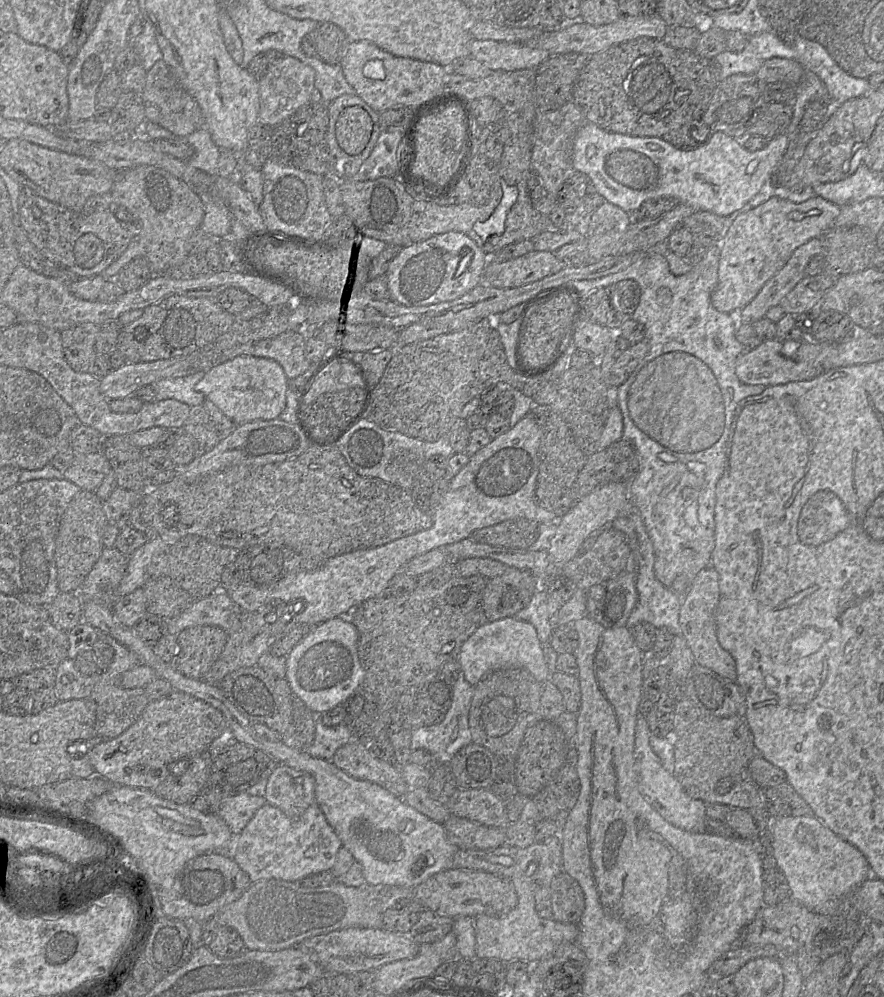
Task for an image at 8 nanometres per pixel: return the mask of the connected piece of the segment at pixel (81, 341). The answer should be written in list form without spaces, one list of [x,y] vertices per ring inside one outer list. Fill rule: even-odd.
[[[83,323],[61,333],[65,359],[74,371],[85,373],[93,365],[97,357],[95,341],[100,327],[94,323]]]

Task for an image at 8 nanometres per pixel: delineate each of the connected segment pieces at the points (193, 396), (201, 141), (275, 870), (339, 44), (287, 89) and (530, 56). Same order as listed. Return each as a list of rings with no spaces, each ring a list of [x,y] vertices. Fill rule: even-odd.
[[[197,371],[182,377],[170,377],[152,384],[156,401],[175,399],[190,407],[206,401],[205,396],[195,390],[195,385],[203,378],[205,371]]]
[[[206,126],[194,131],[186,139],[195,149],[194,155],[187,163],[210,175],[218,174],[217,165],[222,149],[214,143]]]
[[[268,803],[257,810],[239,835],[234,835],[231,857],[250,877],[251,882],[265,879],[301,881],[305,877],[330,871],[342,842],[316,803],[297,819],[291,819]]]
[[[318,22],[318,26],[302,38],[301,50],[309,57],[316,57],[326,64],[335,65],[340,64],[349,42],[355,41],[349,41],[345,32],[336,24],[331,22]]]
[[[283,56],[269,65],[266,74],[258,81],[258,84],[259,122],[267,126],[277,126],[310,102],[311,93],[315,89],[315,71],[294,57]]]
[[[473,39],[470,44],[470,56],[491,70],[514,71],[535,69],[550,54],[535,45]]]

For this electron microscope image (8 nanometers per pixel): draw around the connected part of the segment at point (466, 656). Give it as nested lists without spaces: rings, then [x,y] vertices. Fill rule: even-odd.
[[[514,616],[486,622],[479,626],[463,643],[458,663],[465,679],[473,686],[477,685],[490,672],[502,668],[524,668],[540,683],[550,678],[543,645],[539,641],[535,627]]]

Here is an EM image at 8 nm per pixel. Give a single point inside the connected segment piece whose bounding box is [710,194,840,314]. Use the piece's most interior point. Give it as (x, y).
(759, 241)

